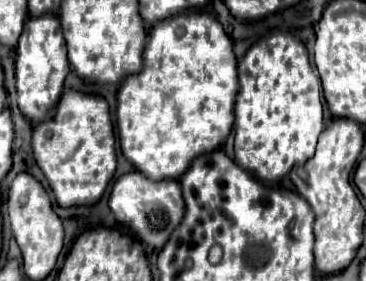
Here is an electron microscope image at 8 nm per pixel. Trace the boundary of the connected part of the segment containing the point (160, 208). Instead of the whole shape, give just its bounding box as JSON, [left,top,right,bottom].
[110,170,182,250]

